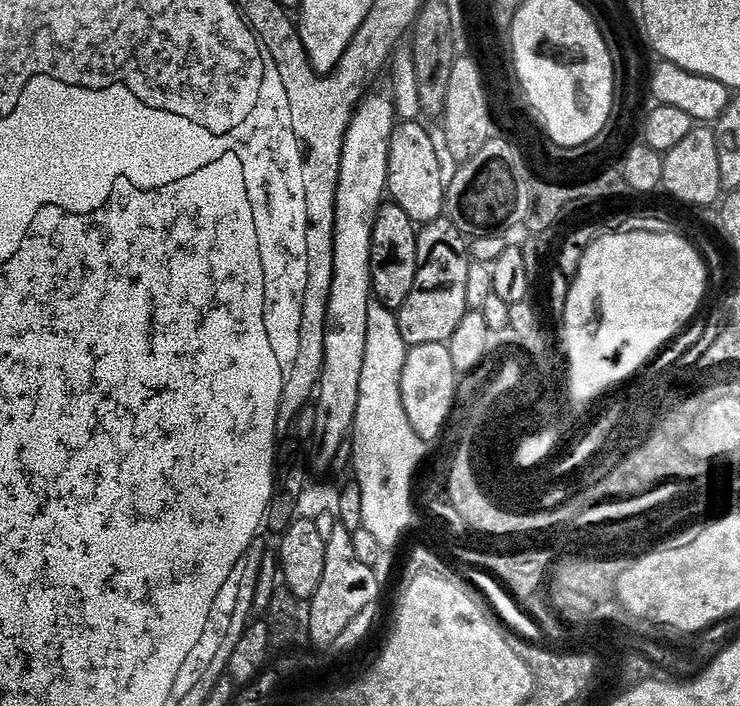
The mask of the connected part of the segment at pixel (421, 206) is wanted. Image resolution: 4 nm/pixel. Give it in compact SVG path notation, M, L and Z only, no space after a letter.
M404 126L393 131L392 141L388 143L388 187L387 195L405 212L417 226L435 225L435 220L446 212L446 183L440 173L440 156L436 153L436 144L418 126Z

